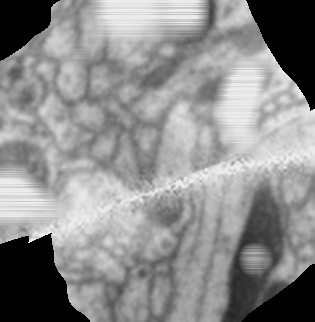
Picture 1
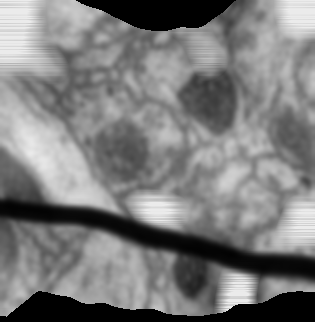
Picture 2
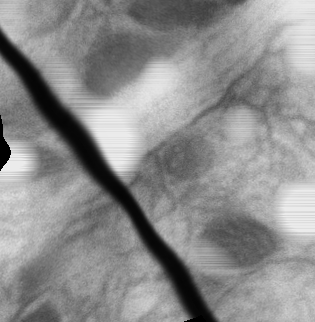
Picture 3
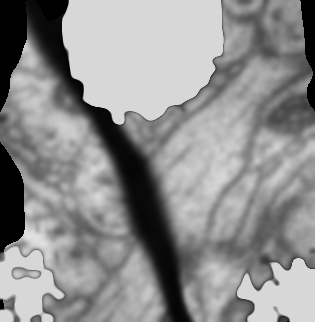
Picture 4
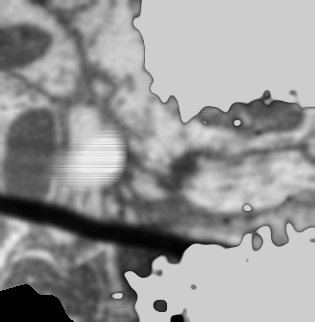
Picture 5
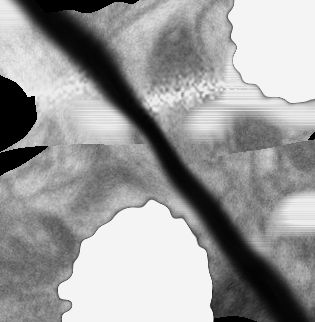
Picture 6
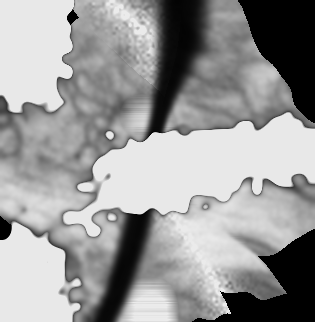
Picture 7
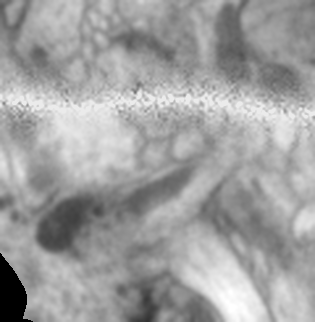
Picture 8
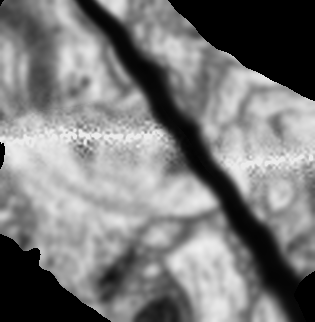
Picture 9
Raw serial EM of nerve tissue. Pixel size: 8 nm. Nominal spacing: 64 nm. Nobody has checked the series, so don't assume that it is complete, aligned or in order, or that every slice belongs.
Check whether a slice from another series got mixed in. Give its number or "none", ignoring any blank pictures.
5

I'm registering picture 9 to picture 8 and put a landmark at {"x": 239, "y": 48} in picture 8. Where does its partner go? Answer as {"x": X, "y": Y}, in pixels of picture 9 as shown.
{"x": 276, "y": 120}

